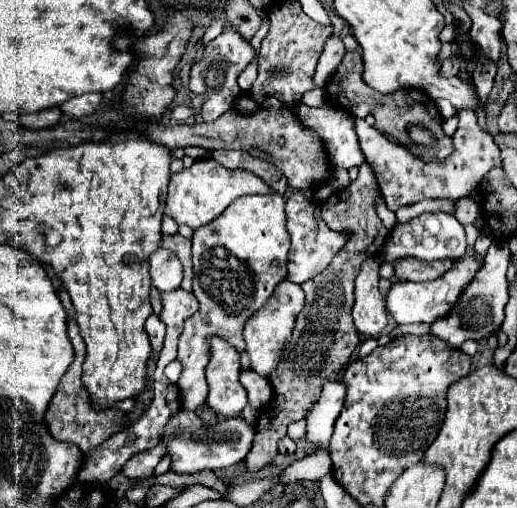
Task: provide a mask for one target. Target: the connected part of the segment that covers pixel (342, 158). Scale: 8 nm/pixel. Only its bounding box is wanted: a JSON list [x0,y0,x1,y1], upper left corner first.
[293,102,365,170]

